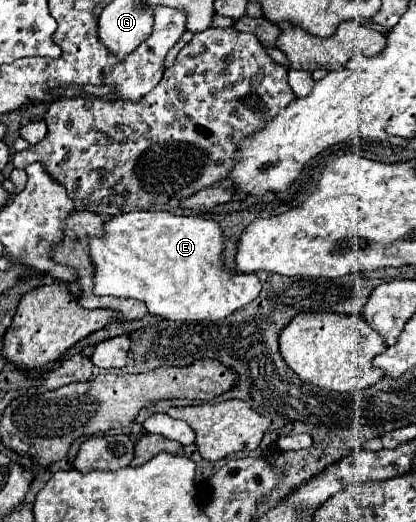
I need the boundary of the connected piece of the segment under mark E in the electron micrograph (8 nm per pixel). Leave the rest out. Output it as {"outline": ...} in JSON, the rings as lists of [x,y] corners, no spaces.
{"outline":[[[130,211],[114,215],[104,223],[100,237],[90,237],[90,259],[94,265],[94,295],[132,297],[146,303],[154,317],[168,321],[218,321],[254,301],[262,289],[252,273],[228,273],[214,253],[222,253],[222,229],[216,221],[198,215],[174,215],[168,211]]]}

